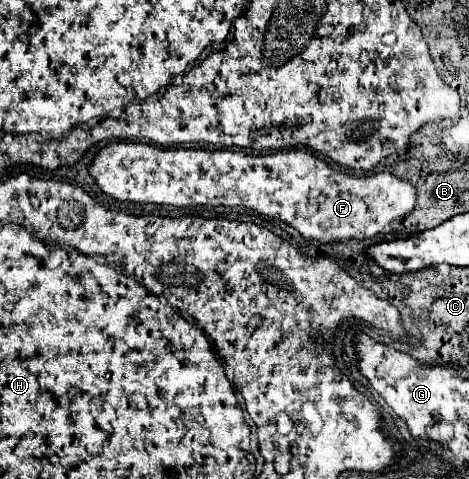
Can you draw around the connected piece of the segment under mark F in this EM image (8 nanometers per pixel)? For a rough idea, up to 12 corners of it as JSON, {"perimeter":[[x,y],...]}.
{"perimeter":[[115,141],[89,175],[113,199],[247,207],[321,243],[411,213],[393,173],[307,149],[267,155]]}

